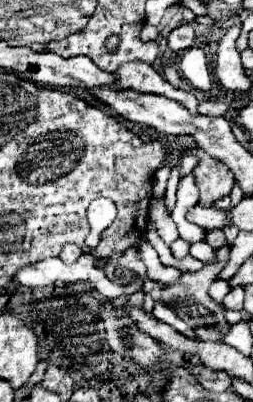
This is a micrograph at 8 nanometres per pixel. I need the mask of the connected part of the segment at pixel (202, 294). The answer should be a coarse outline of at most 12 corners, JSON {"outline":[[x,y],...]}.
{"outline":[[229,246],[199,272],[167,286],[171,304],[197,338],[219,342],[231,328],[209,284],[229,262]]}

